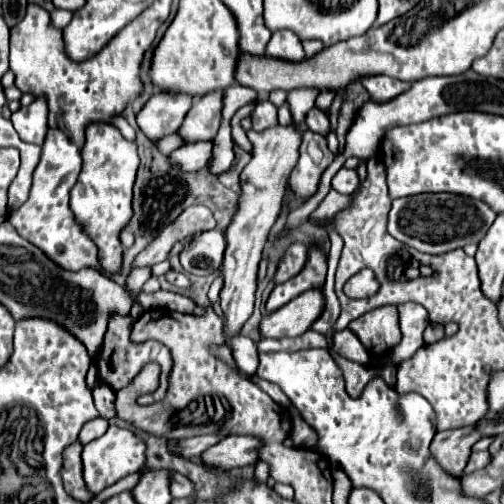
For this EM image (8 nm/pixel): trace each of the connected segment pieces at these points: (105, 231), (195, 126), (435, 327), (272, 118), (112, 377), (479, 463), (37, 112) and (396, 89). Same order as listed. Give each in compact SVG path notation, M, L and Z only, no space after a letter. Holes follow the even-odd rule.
M90 122L86 126L86 140L82 146L82 172L72 190L70 208L74 210L82 228L94 238L98 246L100 264L116 272L122 262L122 246L118 240L120 230L126 226L132 214L132 184L138 170L138 152L136 144L126 140L118 128L106 122Z
M220 90L196 98L182 126L178 128L178 136L182 136L184 144L192 144L198 140L212 140L220 128L220 110L222 110Z
M430 322L426 326L426 330L424 330L424 342L426 344L432 344L432 342L438 342L440 338L444 338L444 326Z
M260 100L254 108L254 112L250 114L250 118L252 118L252 130L262 132L278 122L276 120L276 106L270 100Z
M114 314L114 318L110 318L110 322L108 322L108 332L106 332L106 338L104 338L104 344L102 344L102 352L100 352L98 358L96 358L96 362L98 362L98 376L100 376L100 380L104 380L106 384L110 384L114 390L118 390L118 388L126 386L126 384L140 372L140 368L142 368L144 364L148 364L150 360L152 360L152 362L158 362L160 366L164 366L164 386L160 384L160 394L152 394L150 402L162 400L162 398L166 396L166 376L168 376L168 372L170 372L170 366L172 366L172 362L170 362L170 350L168 350L164 344L158 344L158 342L154 342L154 340L148 340L148 342L142 342L142 344L134 344L134 342L130 340L132 324L134 324L134 320L132 320L130 316L116 316L116 314ZM154 346L158 346L158 354L156 354L156 356L152 354L152 348L154 348Z
M474 452L466 464L464 474L472 474L474 470L480 470L482 466L486 466L486 462L490 462L490 454L488 452Z
M44 98L34 100L30 106L12 114L12 124L20 134L20 140L28 144L42 144L48 130L48 104Z
M386 74L364 76L364 78L362 78L362 84L364 84L364 88L368 90L370 100L374 100L374 102L392 100L392 98L396 98L398 94L402 94L402 92L406 92L406 90L410 88L408 82L402 82L402 80L398 80L398 78L386 76Z

